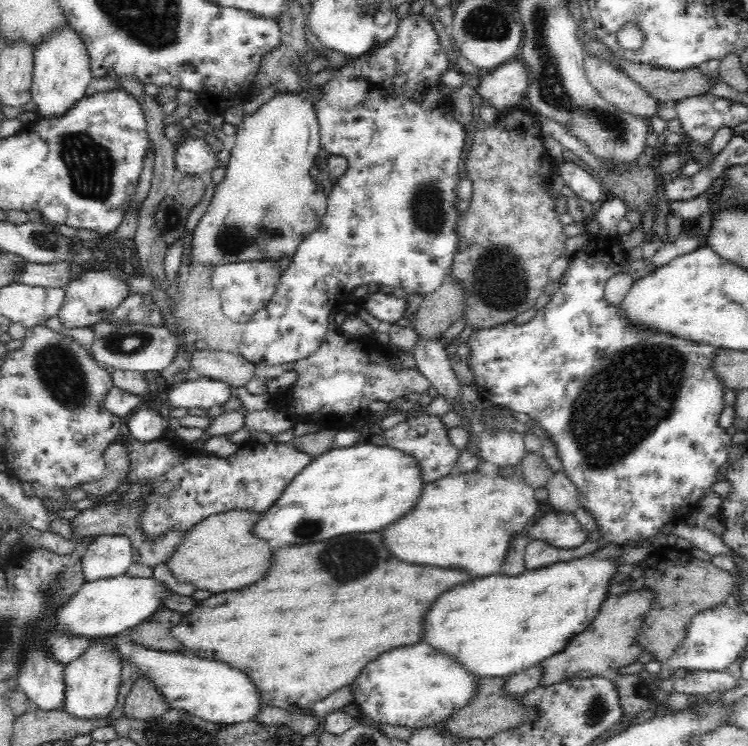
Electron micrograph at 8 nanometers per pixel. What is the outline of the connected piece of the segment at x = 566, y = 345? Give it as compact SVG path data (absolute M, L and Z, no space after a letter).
M590 242L584 246L580 252L576 251L576 256L570 260L570 266L566 274L560 279L560 286L556 294L552 295L552 300L548 306L544 306L540 312L537 312L535 318L528 323L518 324L513 320L489 329L480 329L467 334L464 338L470 348L469 368L476 377L475 386L477 395L481 400L491 400L498 406L508 408L514 412L527 414L530 419L534 419L537 425L544 429L544 434L554 443L556 454L562 462L562 471L566 477L576 485L580 494L581 508L594 517L597 528L600 533L600 539L608 544L617 546L628 546L638 544L640 540L651 539L660 533L665 524L683 522L694 512L696 504L709 495L712 485L716 482L716 474L723 470L727 465L728 452L732 446L731 436L728 436L726 430L722 429L719 422L719 416L725 408L723 395L725 386L721 384L720 378L713 372L713 361L717 356L717 348L714 345L696 344L688 342L679 337L670 336L667 333L656 333L650 329L642 329L638 325L629 324L625 320L624 313L620 312L620 306L606 305L604 301L604 284L608 278L618 274L618 272L627 272L634 280L641 279L642 276L654 272L652 262L638 260L632 262L630 258L614 258L602 250L596 248L596 242Z

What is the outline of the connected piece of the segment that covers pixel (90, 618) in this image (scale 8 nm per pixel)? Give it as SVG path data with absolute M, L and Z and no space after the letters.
M124 573L82 584L56 612L57 620L60 628L73 636L90 640L95 637L110 638L144 623L149 616L162 608L162 598L166 598L166 588L160 582L152 578L130 578Z

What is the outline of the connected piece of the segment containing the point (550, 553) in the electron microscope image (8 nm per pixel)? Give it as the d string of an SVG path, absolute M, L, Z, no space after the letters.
M531 540L525 550L524 570L533 571L562 561L576 560L578 556L584 556L586 552L588 548L586 550L564 550L552 547L542 540Z

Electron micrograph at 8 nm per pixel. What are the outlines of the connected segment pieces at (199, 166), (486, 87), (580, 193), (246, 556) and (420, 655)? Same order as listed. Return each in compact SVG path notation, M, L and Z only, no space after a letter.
M183 137L176 147L176 170L182 174L202 176L218 168L216 153L204 138Z
M520 60L510 61L490 71L486 76L477 77L476 92L490 102L498 111L519 105L527 94L528 71Z
M564 161L558 168L557 175L562 177L564 184L570 186L578 199L584 199L597 205L606 197L606 192L595 174L581 163Z
M247 509L207 516L185 531L185 538L164 564L180 584L190 583L194 591L207 590L215 595L254 584L270 568L273 554L273 545L252 531L260 518L261 513Z
M414 644L390 650L378 660L372 660L364 672L358 672L354 682L349 685L352 694L350 710L359 721L374 727L388 724L421 729L432 722L444 722L455 710L465 707L477 694L477 676L470 674L465 665L455 661L445 653L434 652L428 644Z

